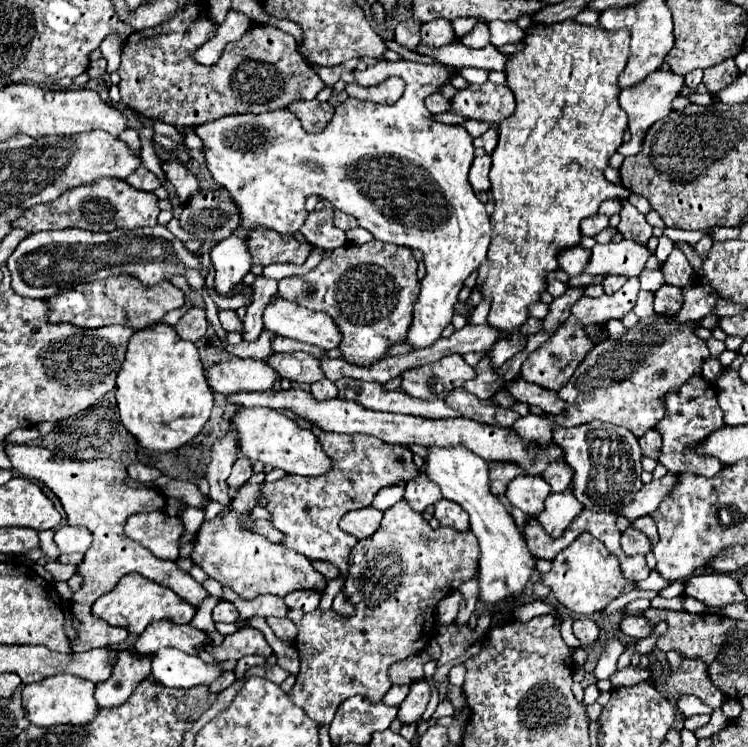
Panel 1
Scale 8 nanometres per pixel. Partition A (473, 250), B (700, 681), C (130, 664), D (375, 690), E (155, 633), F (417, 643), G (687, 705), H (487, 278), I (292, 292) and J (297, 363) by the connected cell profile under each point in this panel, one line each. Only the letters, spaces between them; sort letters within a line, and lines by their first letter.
A
B
C
D F
E
G
H
I
J

